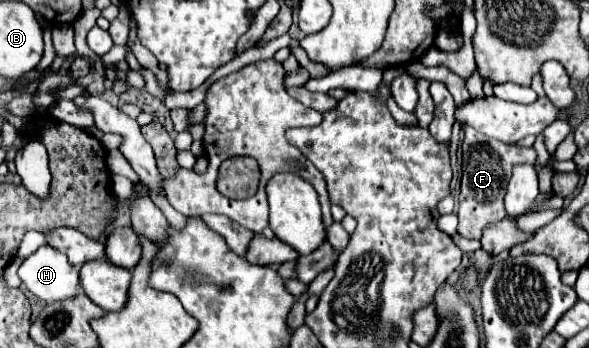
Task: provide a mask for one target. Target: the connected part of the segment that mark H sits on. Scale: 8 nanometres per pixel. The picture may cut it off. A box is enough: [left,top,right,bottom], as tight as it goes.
[18,245,80,303]

